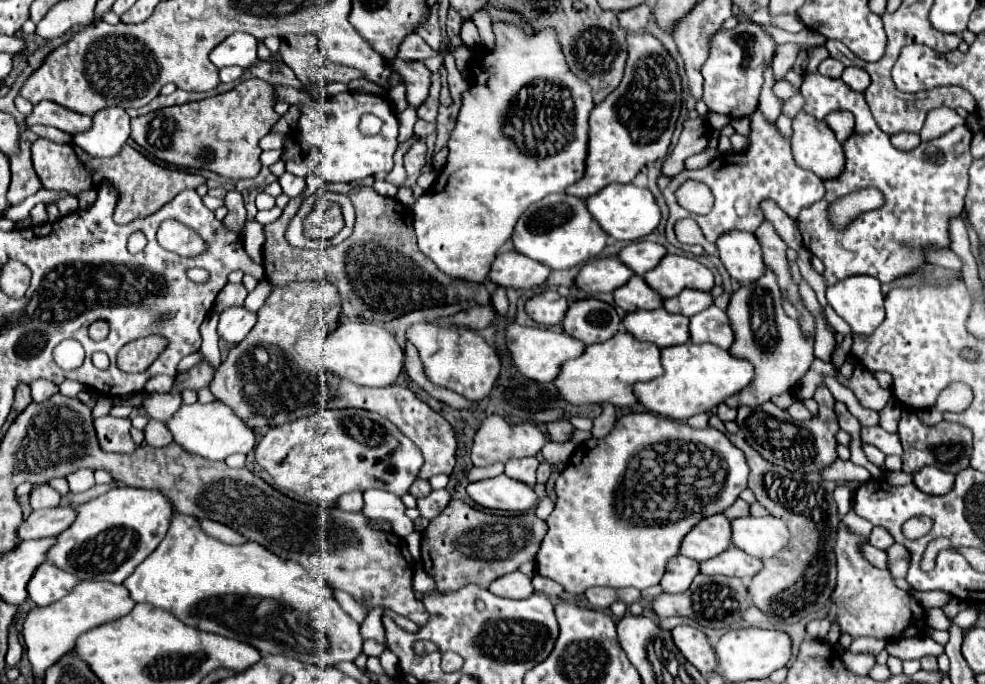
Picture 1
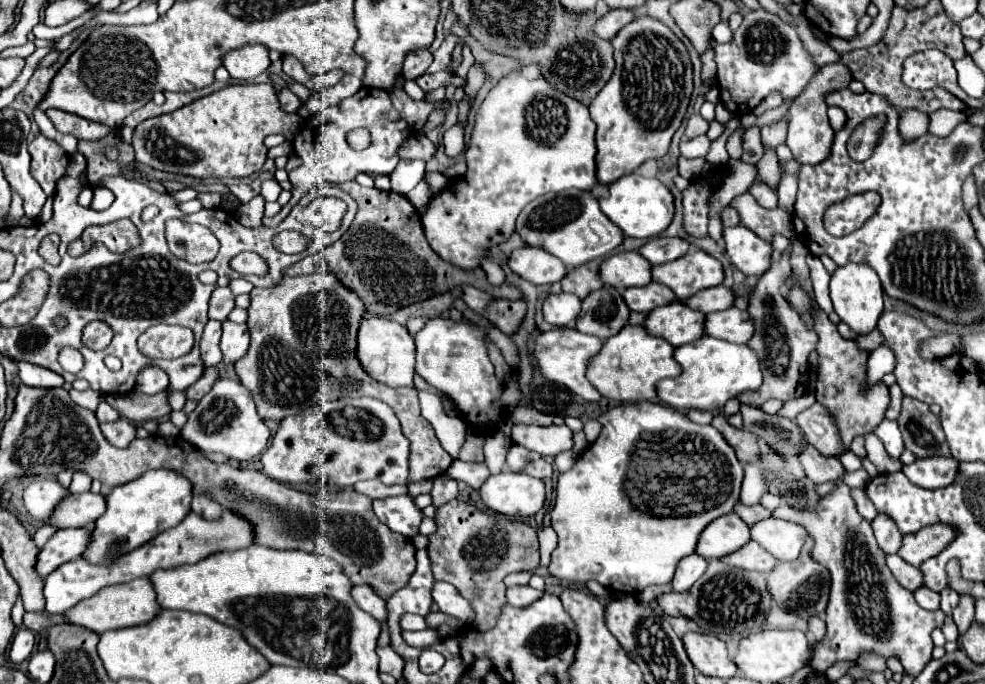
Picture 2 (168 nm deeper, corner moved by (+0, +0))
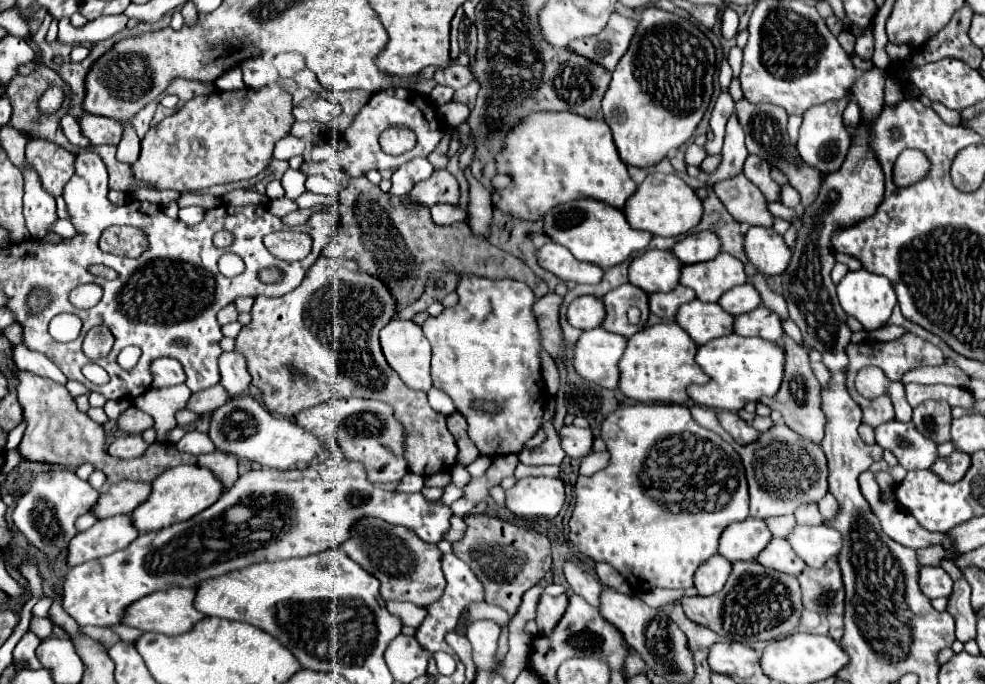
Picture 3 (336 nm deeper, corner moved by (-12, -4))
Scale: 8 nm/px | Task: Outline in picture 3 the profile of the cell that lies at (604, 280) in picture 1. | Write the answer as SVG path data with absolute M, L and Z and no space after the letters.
M645 251L629 265L629 283L641 287L645 293L671 291L679 285L681 259L671 251Z

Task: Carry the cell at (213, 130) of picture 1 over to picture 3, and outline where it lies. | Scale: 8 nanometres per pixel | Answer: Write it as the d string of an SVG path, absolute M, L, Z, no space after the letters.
M271 85L263 89L241 89L241 91L215 91L205 97L195 97L187 101L177 113L165 117L159 125L151 127L141 141L141 157L131 165L135 179L155 187L173 191L199 191L213 187L217 183L231 183L241 179L251 179L261 173L271 157L273 145L281 137L289 135L295 117L291 113L291 95L283 89Z

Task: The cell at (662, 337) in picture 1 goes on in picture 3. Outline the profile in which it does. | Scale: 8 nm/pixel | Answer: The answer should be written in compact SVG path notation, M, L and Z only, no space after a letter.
M699 299L681 305L675 319L697 345L705 345L711 339L731 335L735 321L735 317L723 311L719 303L703 303Z

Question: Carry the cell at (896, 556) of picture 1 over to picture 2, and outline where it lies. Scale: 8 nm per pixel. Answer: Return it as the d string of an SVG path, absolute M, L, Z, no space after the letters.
M925 527L913 535L905 535L897 555L909 565L919 567L925 559L937 555L937 551L941 551L949 539L953 539L953 531L949 531L949 527Z

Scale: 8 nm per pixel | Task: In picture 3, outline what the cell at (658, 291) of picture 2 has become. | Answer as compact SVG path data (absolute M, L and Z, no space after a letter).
M677 285L673 291L669 293L657 293L657 295L649 295L649 305L651 305L651 313L661 317L661 319L675 319L677 309L683 303L689 303L695 299L695 293L689 287Z

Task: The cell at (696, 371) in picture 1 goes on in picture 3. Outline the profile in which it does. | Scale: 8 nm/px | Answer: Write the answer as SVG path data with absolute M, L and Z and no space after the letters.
M725 335L709 341L697 349L699 367L711 377L707 385L689 387L689 395L695 403L719 409L719 411L739 411L749 401L759 401L761 397L773 397L783 381L785 367L785 351L779 343L765 341L761 337L741 337L741 335Z

